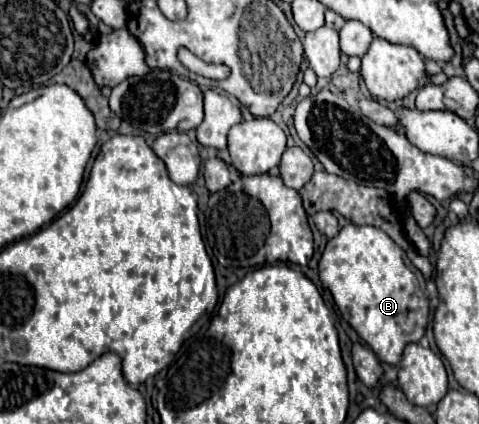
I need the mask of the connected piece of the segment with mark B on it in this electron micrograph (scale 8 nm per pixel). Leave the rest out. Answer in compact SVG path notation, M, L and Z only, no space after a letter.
M348 223L328 241L318 263L320 281L330 289L342 317L388 365L398 365L404 347L424 337L430 313L428 297L418 289L418 279L406 267L402 255L404 249L382 229Z

